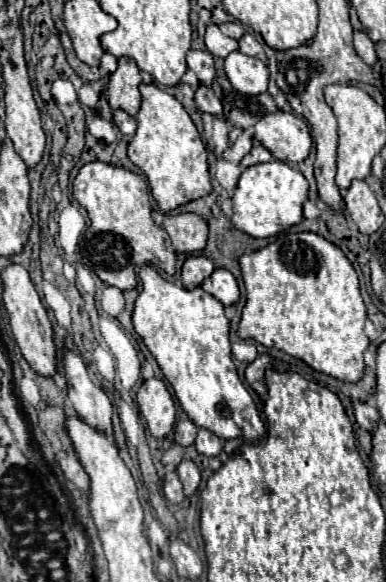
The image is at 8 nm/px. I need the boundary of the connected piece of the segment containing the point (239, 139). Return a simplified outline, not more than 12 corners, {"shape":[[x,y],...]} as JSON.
{"shape":[[232,127],[222,159],[240,163],[254,147],[250,133]]}

